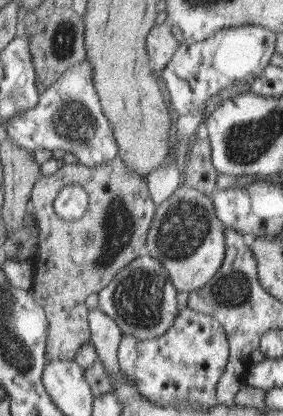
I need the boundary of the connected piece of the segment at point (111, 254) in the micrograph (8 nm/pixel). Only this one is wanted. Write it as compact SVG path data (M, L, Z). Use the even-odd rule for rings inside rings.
M120 157L104 167L81 168L78 164L64 164L54 175L39 175L30 203L39 229L30 292L47 317L46 359L74 361L82 344L90 342L88 309L84 305L86 297L104 290L125 265L140 255L147 241L154 203L146 181L140 174L126 169ZM76 184L82 184L89 195L88 210L78 220L64 221L54 212L54 199L64 187Z

